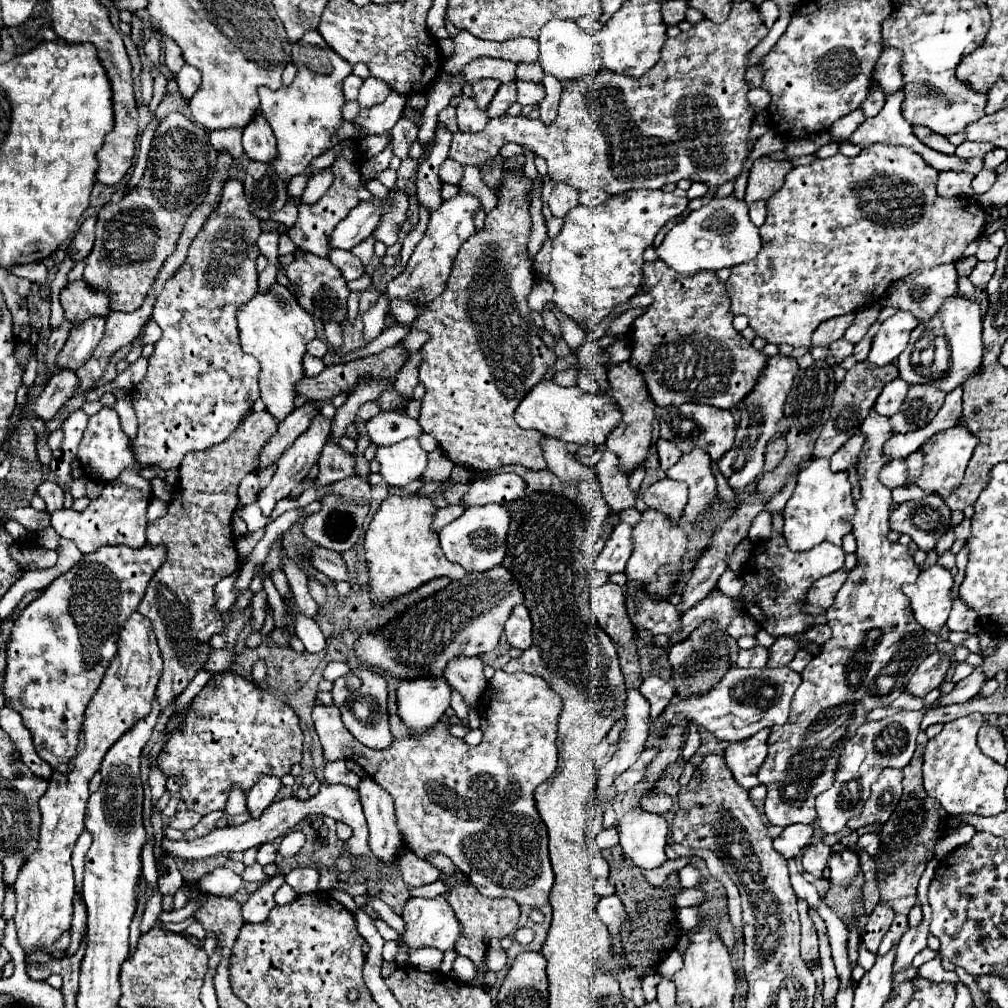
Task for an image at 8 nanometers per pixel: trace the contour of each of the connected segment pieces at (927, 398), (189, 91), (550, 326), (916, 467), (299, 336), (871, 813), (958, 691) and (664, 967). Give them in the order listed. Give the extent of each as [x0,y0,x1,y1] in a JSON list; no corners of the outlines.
[[891,383,945,433],[177,65,201,99],[541,311,562,337],[905,449,925,487],[237,283,315,421],[847,769,903,829],[923,669,983,711],[659,949,683,979]]

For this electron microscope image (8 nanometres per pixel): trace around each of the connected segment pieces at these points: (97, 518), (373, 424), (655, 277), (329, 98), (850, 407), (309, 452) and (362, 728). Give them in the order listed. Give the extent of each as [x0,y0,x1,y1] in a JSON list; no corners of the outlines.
[[51,471,152,553],[367,411,423,447],[629,259,767,409],[259,31,353,181],[813,361,899,457],[255,415,331,517],[333,669,391,749]]

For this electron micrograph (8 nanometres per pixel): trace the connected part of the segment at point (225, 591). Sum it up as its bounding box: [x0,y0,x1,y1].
[215,573,237,613]

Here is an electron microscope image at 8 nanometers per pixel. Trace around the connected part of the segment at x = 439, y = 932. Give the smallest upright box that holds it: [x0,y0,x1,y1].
[403,897,461,951]

